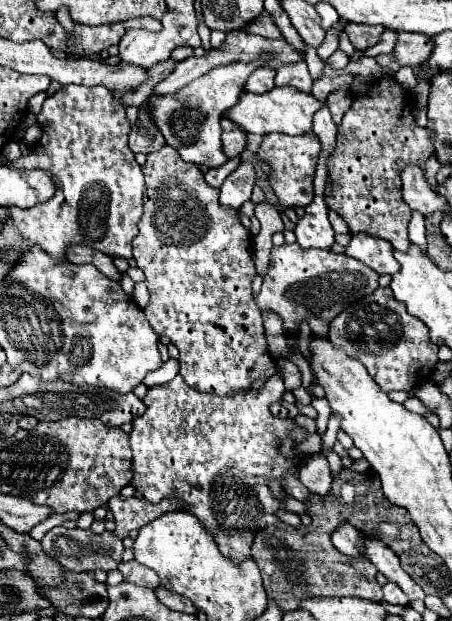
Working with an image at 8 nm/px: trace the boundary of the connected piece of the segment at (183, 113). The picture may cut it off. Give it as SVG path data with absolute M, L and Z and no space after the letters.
M259 54L253 62L231 62L225 66L217 66L203 74L201 78L193 80L189 86L181 88L173 96L159 96L151 100L151 114L157 122L157 128L163 132L169 146L173 146L185 162L195 162L199 166L217 168L221 166L227 156L221 150L221 126L219 120L223 112L237 104L245 80L251 76L253 70L265 66L269 62L269 54Z

